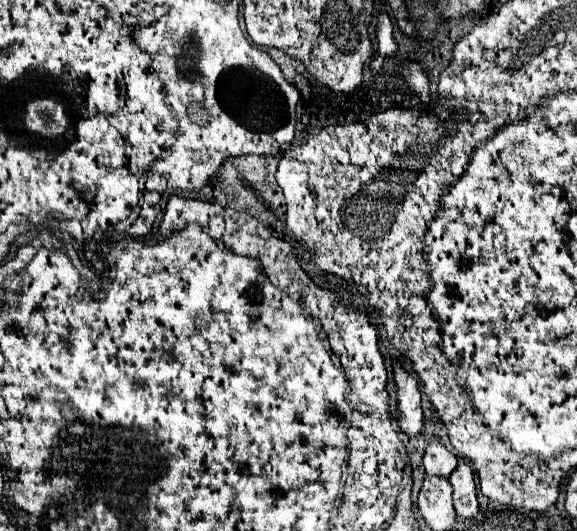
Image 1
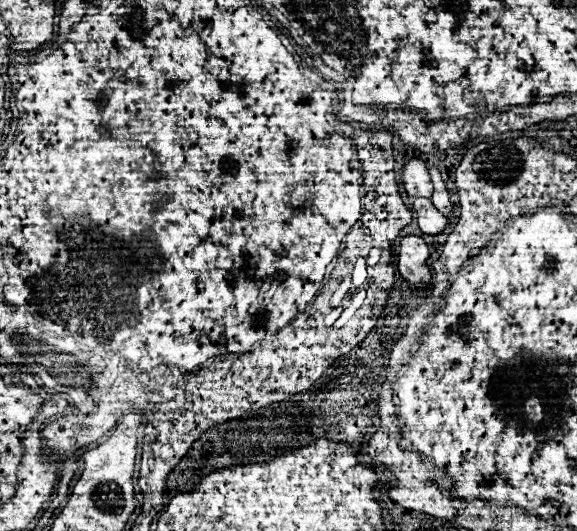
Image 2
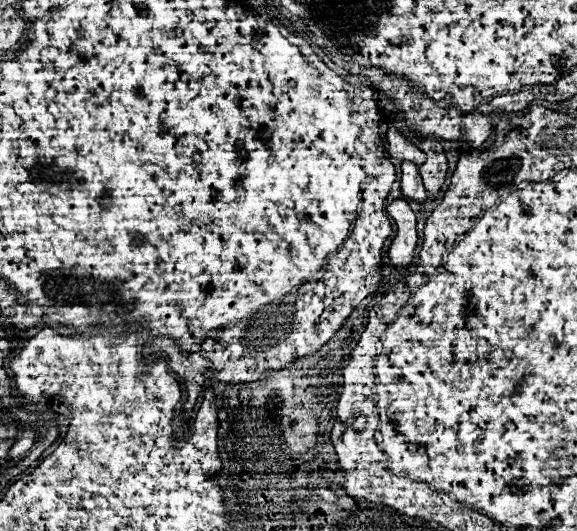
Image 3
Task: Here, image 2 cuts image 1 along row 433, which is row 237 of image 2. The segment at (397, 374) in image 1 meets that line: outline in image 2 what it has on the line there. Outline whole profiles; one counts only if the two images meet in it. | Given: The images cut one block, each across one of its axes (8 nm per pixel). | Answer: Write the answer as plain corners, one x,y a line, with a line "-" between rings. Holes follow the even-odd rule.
404,236
400,240
398,272
418,290
428,288
430,284
430,270
426,264
428,258
430,258
428,246
420,236

